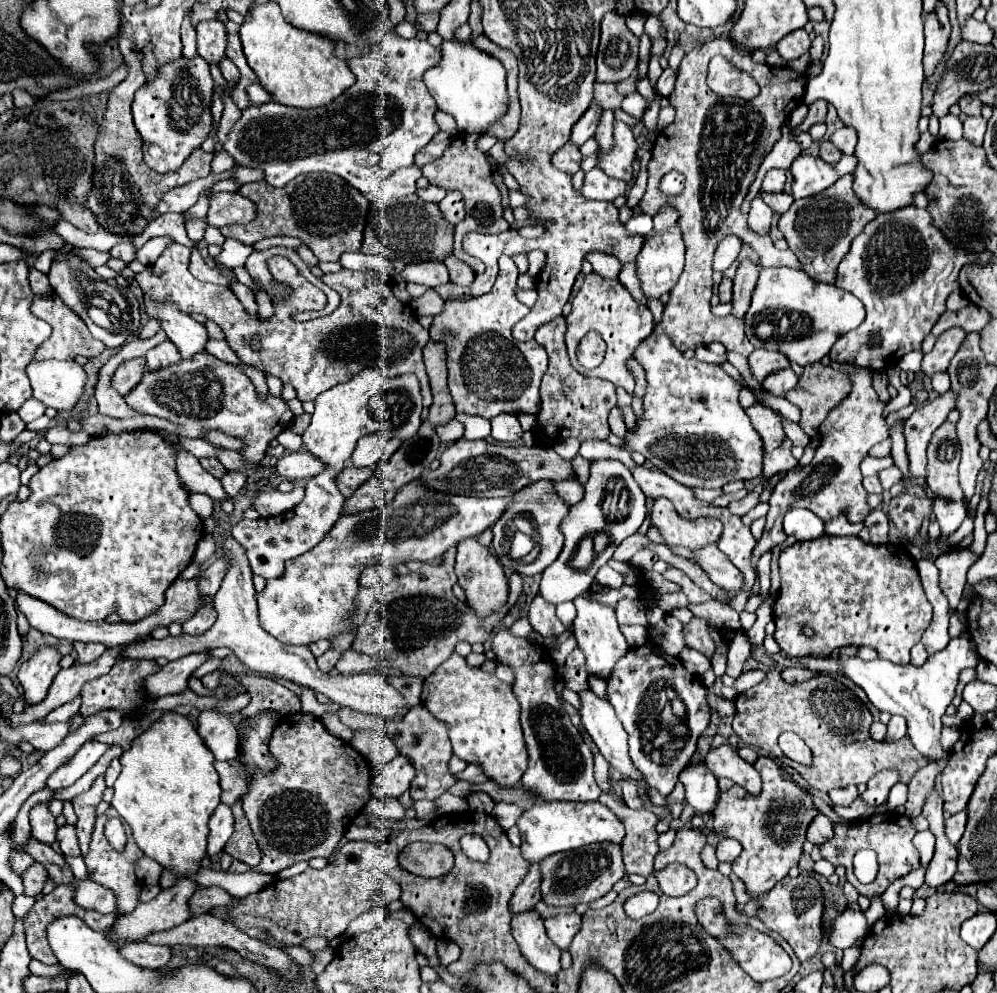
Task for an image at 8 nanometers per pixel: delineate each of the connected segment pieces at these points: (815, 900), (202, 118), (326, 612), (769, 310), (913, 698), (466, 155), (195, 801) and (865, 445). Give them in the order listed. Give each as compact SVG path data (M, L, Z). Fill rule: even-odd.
M730 874L730 880L734 884L734 894L738 898L738 910L742 910L748 916L760 918L770 930L778 932L792 946L800 962L806 962L816 954L820 940L822 940L820 920L822 920L822 902L824 902L822 888L816 878L812 876L784 878L764 898L748 898L746 888L736 874Z
M178 58L170 64L158 66L158 76L144 84L132 102L132 116L138 134L142 136L144 162L154 172L166 174L178 170L184 160L202 146L212 130L212 78L206 60L196 58Z
M418 482L406 484L394 498L392 504L368 512L358 512L352 516L340 516L338 524L328 532L328 536L316 544L310 552L288 560L284 574L272 580L266 580L264 592L256 594L258 610L260 610L260 626L274 638L284 644L302 644L308 646L318 640L330 640L338 634L357 630L364 621L354 619L356 614L356 594L358 594L358 578L360 572L370 564L384 564L388 568L396 568L406 560L420 560L428 562L440 554L444 554L450 546L458 542L482 534L486 528L492 528L496 520L506 512L512 504L512 496L506 500L494 498L468 498L468 496L454 496L428 490Z
M768 268L768 270L760 270L760 280L756 284L756 290L752 294L752 304L744 316L744 332L746 338L758 348L770 348L770 350L780 350L784 352L790 362L798 362L800 366L812 364L822 360L830 348L834 346L834 342L858 328L864 320L864 308L862 302L852 296L850 292L844 292L840 288L836 288L834 284L822 284L812 280L810 276L806 276L804 270L792 270L792 268ZM756 328L766 328L766 336L754 336Z
M962 634L960 638L950 640L950 644L942 652L928 656L928 660L922 666L912 666L912 664L898 666L898 664L892 664L882 658L864 662L858 656L848 658L848 660L838 658L838 662L842 664L844 674L850 680L854 680L868 694L870 702L878 710L886 710L890 714L898 714L898 716L906 718L912 744L916 746L918 752L926 754L930 758L930 762L938 762L944 756L944 750L950 752L950 748L960 738L960 728L944 726L944 730L942 730L940 718L944 716L946 708L952 704L960 672L964 668L976 666L980 662L974 640L970 640L968 634ZM940 732L942 732L942 746L940 746Z
M460 134L452 144L450 148L444 152L444 156L432 164L426 164L422 168L424 176L428 178L430 184L434 186L442 186L444 190L450 190L450 188L458 188L464 196L464 202L466 202L466 218L456 224L456 234L454 234L454 256L460 258L462 262L466 262L468 266L472 266L478 274L484 270L484 264L478 260L478 258L472 258L470 254L466 254L462 250L462 238L468 234L468 232L482 232L482 234L498 234L498 232L504 232L508 230L508 222L502 218L502 204L500 204L500 192L492 180L492 170L488 166L488 160L486 156L476 150L476 134Z
M166 712L162 720L152 724L150 730L140 734L130 750L122 754L122 772L114 784L112 806L132 828L132 836L144 856L162 864L164 870L176 874L176 878L190 878L200 868L200 860L208 856L208 816L220 804L220 784L218 772L214 770L214 756L204 746L202 738L194 730L186 716L176 712Z
M856 368L848 372L852 380L852 392L830 412L830 416L820 426L820 446L816 448L816 456L808 468L796 468L788 472L778 486L774 488L770 496L770 512L766 516L766 528L762 534L762 540L754 548L752 564L756 566L758 558L778 546L786 540L786 534L782 530L782 518L784 514L794 508L808 508L818 518L830 520L838 514L846 514L850 522L862 522L866 514L870 512L866 504L868 492L862 486L862 474L860 474L860 462L868 456L868 450L888 438L888 426L882 418L884 404L878 400L874 388L872 388L872 372L870 368Z

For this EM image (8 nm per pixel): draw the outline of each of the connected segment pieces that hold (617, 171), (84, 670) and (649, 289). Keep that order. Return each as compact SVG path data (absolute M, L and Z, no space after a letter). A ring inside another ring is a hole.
M616 122L614 126L614 148L612 152L598 152L600 160L598 166L612 178L622 178L628 184L634 184L634 160L636 160L636 138L624 122Z
M114 646L114 648L108 648L98 660L90 662L90 664L74 664L66 670L60 670L58 676L54 678L52 686L50 686L50 692L48 696L40 702L40 704L34 704L34 706L28 706L22 714L12 714L10 716L10 722L14 726L18 724L26 724L28 720L42 720L50 710L66 704L68 700L74 700L78 694L80 694L80 688L88 682L88 680L94 680L98 676L104 676L110 672L110 668L116 664L120 652L124 650L126 646Z
M678 224L666 228L666 230L652 230L644 236L646 244L642 244L642 252L636 258L638 264L638 278L642 282L642 290L648 298L660 298L662 294L670 292L670 288L678 282L682 270L684 270L684 240L682 230Z

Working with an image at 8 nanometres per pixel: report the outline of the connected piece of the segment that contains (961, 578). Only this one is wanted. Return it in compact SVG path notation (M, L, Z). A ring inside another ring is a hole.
M964 548L960 552L950 550L934 560L940 570L940 590L950 600L952 610L958 606L962 598L962 592L966 586L966 572L976 560L978 556L970 548Z

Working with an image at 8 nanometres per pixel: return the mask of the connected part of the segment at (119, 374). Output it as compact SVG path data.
M144 356L122 362L122 364L118 366L114 378L112 378L114 388L116 388L122 396L126 396L126 392L130 392L130 388L136 388L136 386L138 386L138 380L142 380L144 366L146 366L146 358L144 358Z

